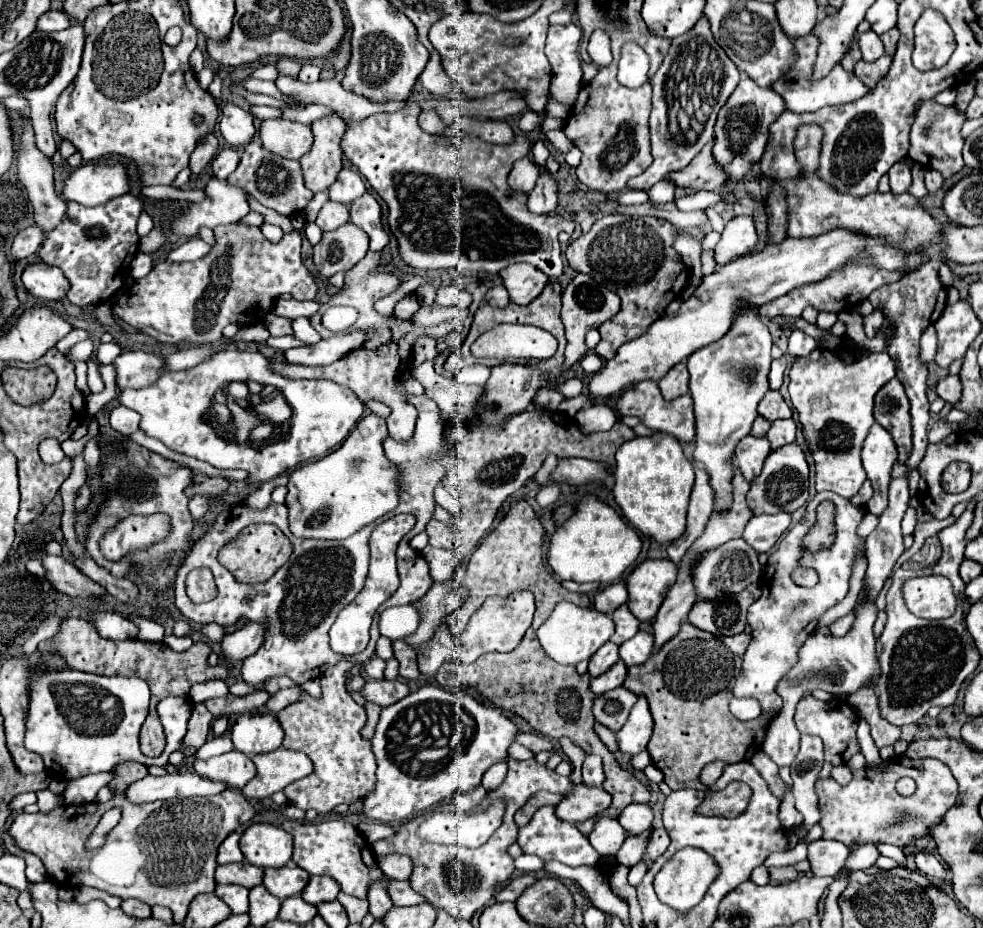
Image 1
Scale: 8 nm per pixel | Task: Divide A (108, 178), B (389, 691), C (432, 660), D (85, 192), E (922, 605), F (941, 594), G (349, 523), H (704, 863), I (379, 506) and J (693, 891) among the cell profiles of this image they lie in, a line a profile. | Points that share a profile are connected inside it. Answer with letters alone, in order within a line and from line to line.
A D
B
C
E F
G I
H J

